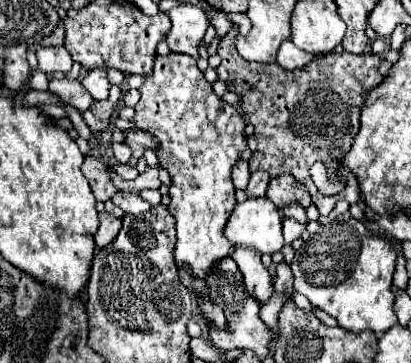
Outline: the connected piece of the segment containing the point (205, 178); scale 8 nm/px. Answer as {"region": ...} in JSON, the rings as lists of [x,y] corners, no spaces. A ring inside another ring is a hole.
{"region":[[[186,54],[156,56],[154,72],[144,78],[140,88],[140,102],[136,104],[134,122],[140,130],[150,132],[158,138],[158,160],[172,176],[172,186],[168,190],[170,204],[168,210],[176,226],[174,262],[180,280],[198,300],[200,312],[214,328],[230,330],[226,316],[220,306],[216,306],[208,294],[206,276],[212,268],[230,256],[234,244],[224,236],[224,226],[236,206],[232,168],[238,162],[238,154],[246,150],[244,120],[242,114],[222,98],[216,98],[210,82],[198,70],[196,60]]]}

